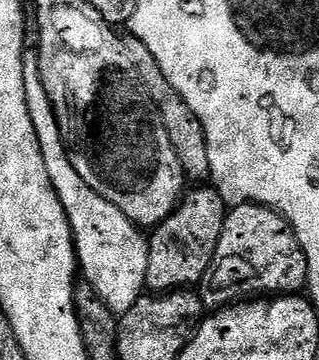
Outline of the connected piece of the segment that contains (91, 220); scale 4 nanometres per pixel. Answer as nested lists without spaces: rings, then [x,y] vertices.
[[[36,53],[25,54],[24,57],[24,88],[26,89],[26,109],[30,113],[30,121],[34,125],[34,133],[38,137],[38,145],[42,149],[42,161],[46,163],[46,173],[50,175],[50,181],[58,195],[58,201],[62,203],[62,209],[68,218],[68,225],[72,230],[72,241],[76,247],[76,261],[79,274],[83,282],[90,284],[96,292],[96,298],[104,302],[112,310],[112,314],[119,317],[125,315],[131,307],[145,294],[144,278],[146,277],[146,265],[148,264],[148,241],[137,227],[106,197],[94,193],[86,181],[78,177],[74,165],[68,160],[68,149],[64,146],[64,138],[60,132],[60,126],[56,121],[56,114],[50,105],[50,99],[46,97],[46,89],[42,85],[40,76],[40,56]]]

